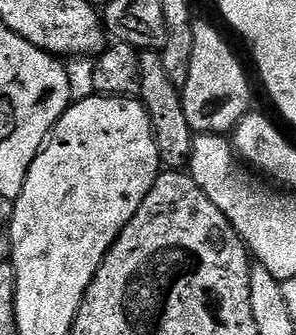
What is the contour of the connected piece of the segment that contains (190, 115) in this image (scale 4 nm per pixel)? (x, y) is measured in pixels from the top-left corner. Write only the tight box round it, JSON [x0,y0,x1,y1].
[180,19,253,135]

